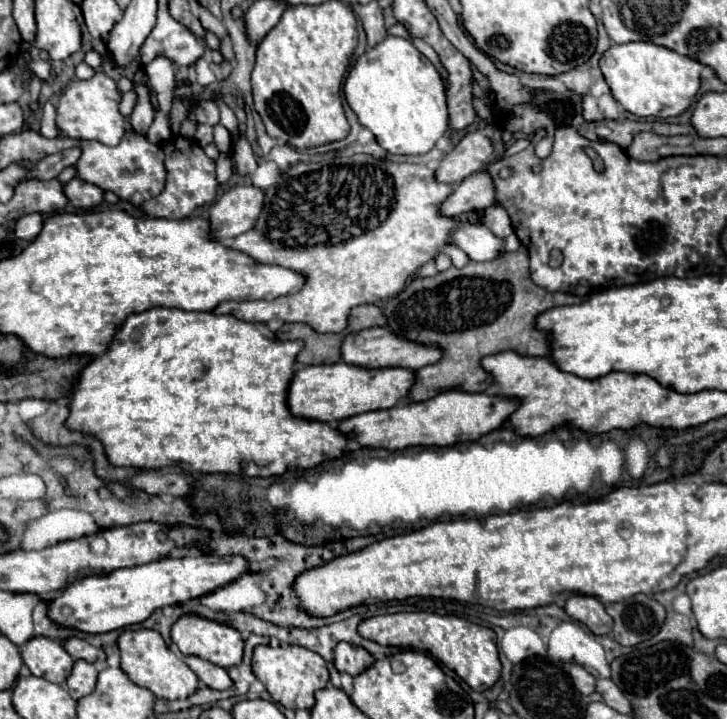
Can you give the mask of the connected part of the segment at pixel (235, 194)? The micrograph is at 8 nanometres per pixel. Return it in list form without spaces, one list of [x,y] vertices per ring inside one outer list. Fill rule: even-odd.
[[[236,185],[210,205],[208,223],[214,241],[234,239],[254,227],[264,203],[264,193],[252,185]]]

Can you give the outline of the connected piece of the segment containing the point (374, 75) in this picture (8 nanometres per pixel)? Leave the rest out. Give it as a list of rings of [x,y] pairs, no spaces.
[[[388,35],[360,57],[346,77],[344,95],[358,121],[376,135],[380,147],[394,155],[428,153],[448,129],[444,81],[436,67],[402,37]]]

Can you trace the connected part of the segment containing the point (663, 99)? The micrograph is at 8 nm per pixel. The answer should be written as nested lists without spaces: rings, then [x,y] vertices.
[[[644,41],[612,45],[600,57],[600,71],[610,87],[612,97],[628,113],[638,117],[676,117],[684,113],[700,89],[702,69],[704,65],[690,57]]]

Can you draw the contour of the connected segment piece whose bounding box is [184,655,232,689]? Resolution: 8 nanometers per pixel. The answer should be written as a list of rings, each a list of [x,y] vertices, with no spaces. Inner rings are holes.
[[[192,655],[186,657],[184,661],[198,675],[198,679],[206,687],[210,687],[210,689],[228,689],[228,687],[232,687],[232,679],[230,679],[230,675],[224,667],[212,665],[210,661],[204,661],[204,659],[192,657]]]

